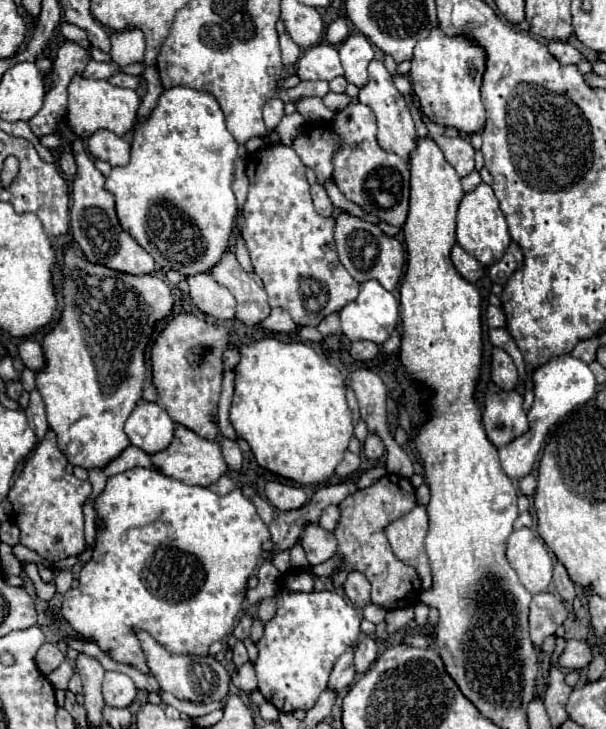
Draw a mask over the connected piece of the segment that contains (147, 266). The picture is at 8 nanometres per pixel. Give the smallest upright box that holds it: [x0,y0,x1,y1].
[71,140,155,274]

